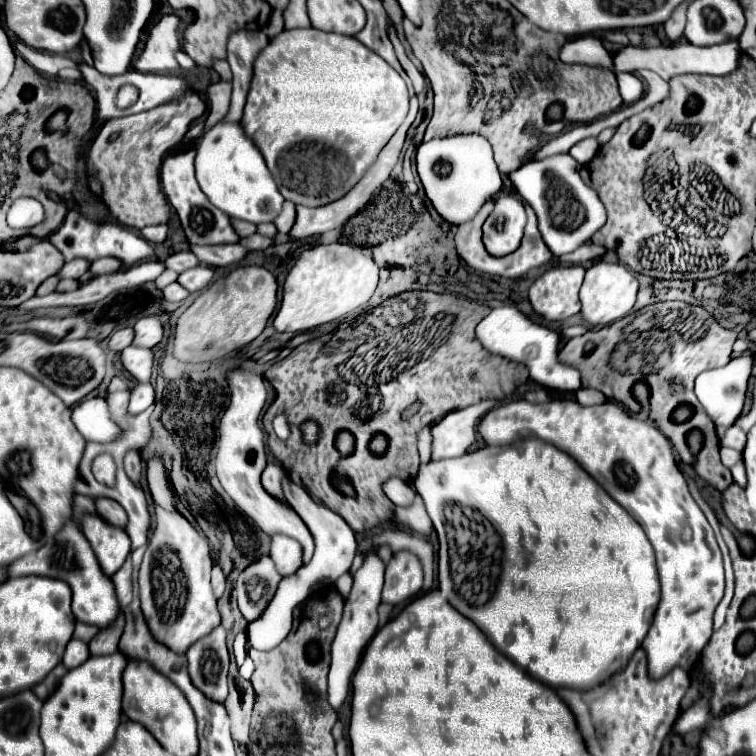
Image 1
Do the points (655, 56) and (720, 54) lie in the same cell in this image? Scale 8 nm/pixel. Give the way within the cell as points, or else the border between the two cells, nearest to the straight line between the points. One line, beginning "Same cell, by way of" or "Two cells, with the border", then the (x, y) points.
Same cell, by way of (688, 60)

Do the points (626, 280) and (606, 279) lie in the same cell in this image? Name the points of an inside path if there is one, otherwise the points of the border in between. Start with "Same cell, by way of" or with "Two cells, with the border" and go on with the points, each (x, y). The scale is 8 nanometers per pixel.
Same cell, by way of (616, 281)

